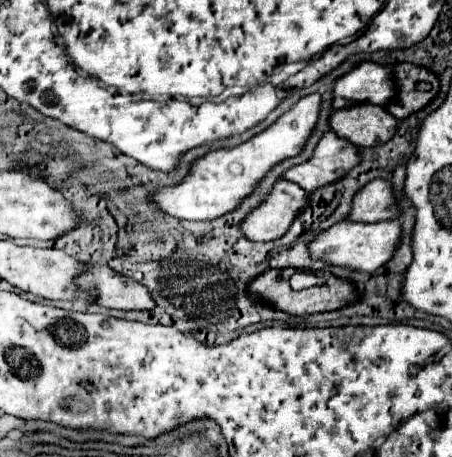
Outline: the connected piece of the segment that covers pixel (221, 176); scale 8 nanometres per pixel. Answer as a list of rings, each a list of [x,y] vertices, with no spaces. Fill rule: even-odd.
[[[320,93],[302,97],[272,127],[252,137],[250,141],[234,149],[210,151],[208,155],[198,159],[192,165],[190,175],[180,185],[164,187],[156,191],[152,201],[168,215],[178,217],[178,219],[188,219],[188,221],[212,221],[212,219],[232,213],[248,195],[252,195],[252,191],[258,187],[258,183],[266,177],[266,173],[274,165],[282,163],[284,159],[296,157],[302,151],[302,147],[306,145],[306,141],[310,139],[318,123],[320,105],[322,105]]]

